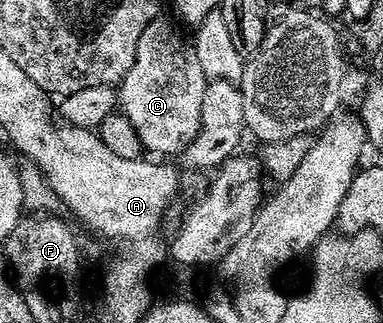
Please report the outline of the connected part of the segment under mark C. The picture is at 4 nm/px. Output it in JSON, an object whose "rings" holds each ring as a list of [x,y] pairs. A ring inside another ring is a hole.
{"rings":[[[156,18],[145,26],[145,34],[141,34],[141,42],[137,42],[137,54],[133,58],[133,66],[123,75],[117,88],[117,104],[124,116],[133,122],[139,140],[148,153],[160,152],[160,157],[182,153],[188,142],[199,132],[201,126],[201,98],[205,98],[205,86],[208,79],[201,70],[201,62],[197,62],[194,47],[179,37],[179,32],[164,18]]]}

